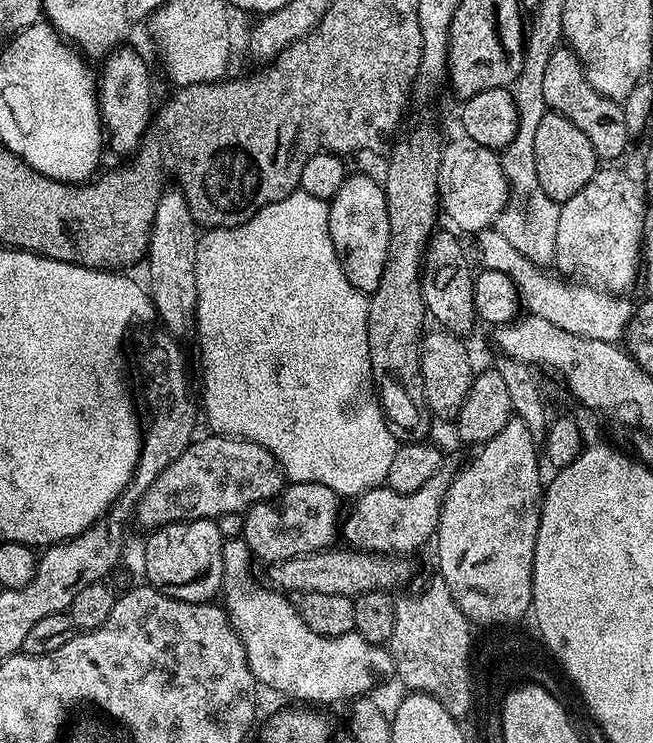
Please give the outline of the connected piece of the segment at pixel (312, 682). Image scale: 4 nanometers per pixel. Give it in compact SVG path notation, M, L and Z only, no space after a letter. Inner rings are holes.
M243 538L225 539L222 550L222 566L224 582L222 585L222 607L228 613L232 629L238 634L242 646L246 650L246 662L254 674L257 685L273 688L284 696L293 696L296 700L317 700L320 704L332 704L335 700L351 701L353 698L368 694L375 684L380 684L396 671L396 663L392 661L392 653L385 645L368 644L357 632L342 634L338 637L324 637L316 634L303 621L299 607L292 604L285 593L259 584L252 577L254 557Z

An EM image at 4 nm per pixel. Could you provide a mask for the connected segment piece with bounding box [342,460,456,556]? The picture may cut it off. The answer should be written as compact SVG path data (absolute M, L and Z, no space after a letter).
M448 460L441 463L433 477L410 494L398 494L387 485L371 488L353 501L353 508L342 522L342 536L349 547L357 551L393 554L402 556L418 549L431 541L435 535L437 522L440 520L441 508L449 486L455 476L456 466Z

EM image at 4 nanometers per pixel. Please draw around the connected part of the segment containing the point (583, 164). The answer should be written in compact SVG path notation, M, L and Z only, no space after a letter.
M549 110L544 113L542 122L538 122L538 130L534 134L534 167L544 193L554 201L563 202L578 194L594 178L598 169L598 157L590 138L586 138L581 128L574 126L574 122L570 122L568 116Z

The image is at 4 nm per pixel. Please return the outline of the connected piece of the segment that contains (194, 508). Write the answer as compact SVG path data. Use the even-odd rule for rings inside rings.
M208 434L205 440L193 439L187 450L178 454L158 478L154 478L152 485L142 494L142 498L135 506L134 521L143 530L160 528L163 524L170 524L174 520L210 520L222 514L231 512L243 513L253 504L260 504L264 500L271 500L280 495L286 487L286 477L280 468L280 463L262 446L249 440L237 440L235 436L218 436Z

